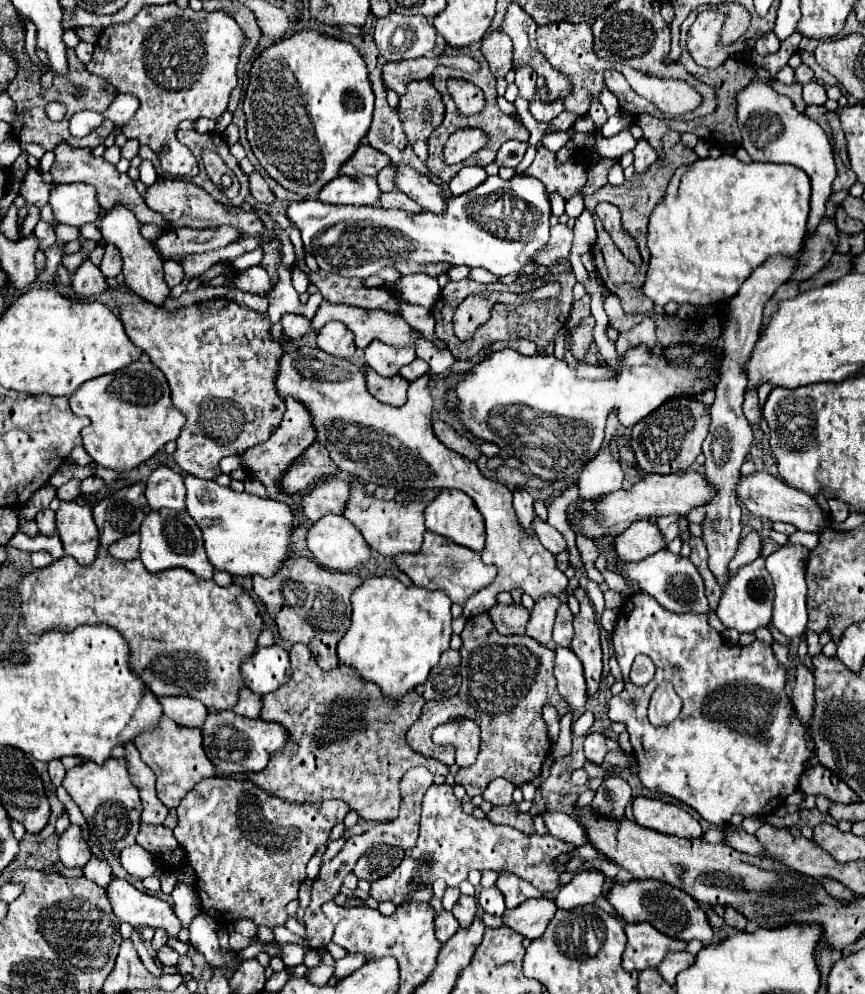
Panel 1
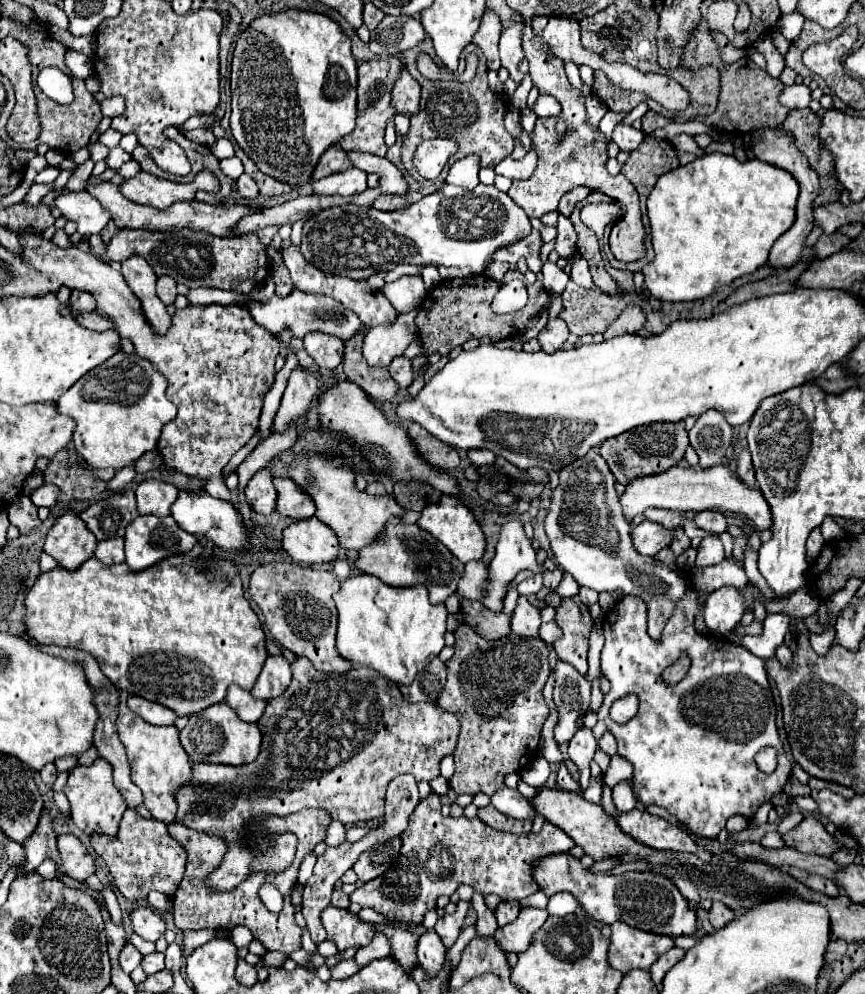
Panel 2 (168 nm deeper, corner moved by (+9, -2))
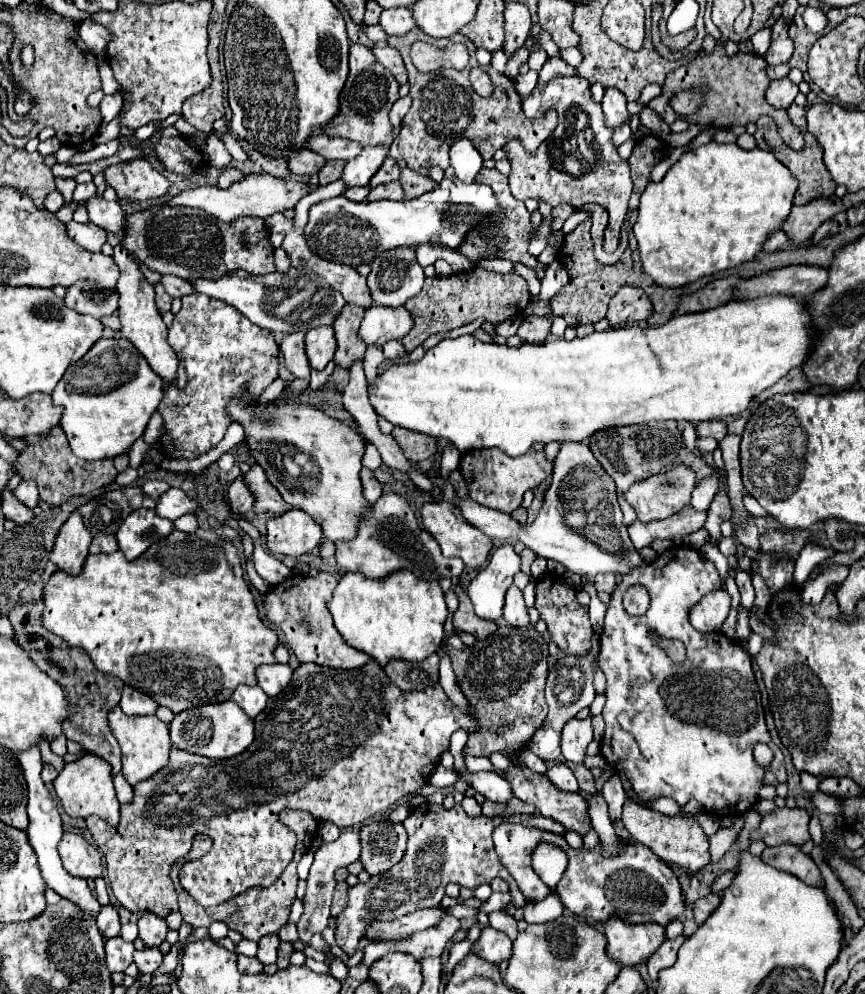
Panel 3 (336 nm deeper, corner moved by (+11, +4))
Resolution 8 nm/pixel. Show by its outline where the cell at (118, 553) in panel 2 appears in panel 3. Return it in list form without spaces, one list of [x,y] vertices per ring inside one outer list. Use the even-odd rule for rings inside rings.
[[[108,534],[94,536],[94,540],[92,540],[92,544],[90,544],[90,554],[100,554],[100,552],[116,552],[116,550],[118,550],[116,536],[108,536]]]

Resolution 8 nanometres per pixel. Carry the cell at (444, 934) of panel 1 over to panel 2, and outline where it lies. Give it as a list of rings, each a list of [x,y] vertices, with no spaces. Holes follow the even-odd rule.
[[[426,930],[418,940],[418,962],[428,976],[436,976],[444,964],[446,948],[436,930]]]

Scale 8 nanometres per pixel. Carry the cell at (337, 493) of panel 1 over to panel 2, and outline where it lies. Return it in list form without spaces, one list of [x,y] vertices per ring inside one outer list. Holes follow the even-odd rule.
[[[274,478],[274,486],[278,490],[276,510],[292,520],[304,520],[316,514],[314,500],[290,478]]]

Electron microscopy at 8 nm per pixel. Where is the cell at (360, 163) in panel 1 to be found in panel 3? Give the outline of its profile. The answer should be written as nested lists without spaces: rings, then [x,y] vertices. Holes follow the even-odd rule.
[[[304,148],[304,150],[300,150],[300,152],[294,152],[294,154],[288,158],[288,170],[290,170],[292,174],[296,174],[296,176],[310,176],[310,174],[316,174],[316,172],[322,168],[324,162],[326,162],[326,160],[324,160],[320,154],[316,154],[316,152]]]

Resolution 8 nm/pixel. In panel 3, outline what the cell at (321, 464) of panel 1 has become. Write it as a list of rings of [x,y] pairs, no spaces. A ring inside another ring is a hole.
[[[242,476],[236,478],[230,488],[228,488],[228,504],[230,504],[230,512],[234,516],[240,516],[240,514],[246,514],[252,510],[252,504],[254,504],[254,498],[250,494],[250,490],[246,488]]]

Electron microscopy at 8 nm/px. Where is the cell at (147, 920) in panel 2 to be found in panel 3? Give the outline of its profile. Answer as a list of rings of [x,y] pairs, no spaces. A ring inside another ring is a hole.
[[[144,912],[142,918],[138,920],[138,930],[140,930],[140,938],[144,940],[146,946],[160,946],[166,940],[168,926],[162,916]]]

